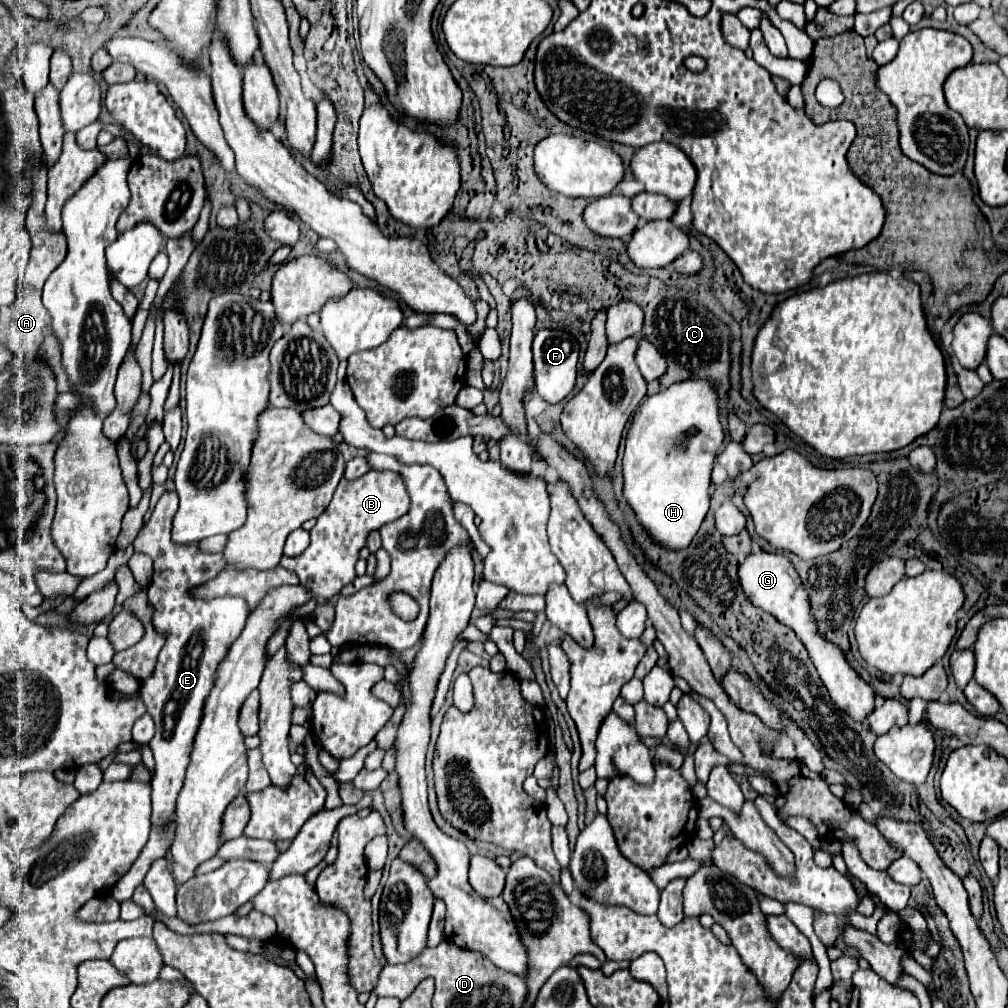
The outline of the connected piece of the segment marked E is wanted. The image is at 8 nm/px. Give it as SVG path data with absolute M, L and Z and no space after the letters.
M166 491L159 498L151 520L139 530L133 542L135 552L147 554L153 560L155 572L149 586L149 600L155 608L153 626L157 626L157 630L167 636L153 678L149 682L143 682L139 690L141 700L147 706L147 714L151 714L155 722L155 736L149 742L155 754L155 778L151 782L153 826L167 826L175 814L175 798L183 786L193 734L201 718L201 706L213 686L215 670L221 658L225 658L229 646L241 634L249 616L245 600L241 598L225 596L215 600L193 600L189 596L191 588L219 574L221 554L205 554L197 550L197 544L181 546L171 540L171 520L178 505L177 493Z

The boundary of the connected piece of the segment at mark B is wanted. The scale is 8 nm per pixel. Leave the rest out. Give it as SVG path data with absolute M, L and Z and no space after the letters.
M369 472L353 482L343 478L333 494L333 500L317 518L317 524L311 530L311 544L307 550L289 562L283 558L281 566L295 572L301 580L301 586L315 594L319 600L333 598L345 584L355 578L355 562L359 560L359 550L365 546L367 534L391 520L397 520L407 510L409 494L399 474Z

